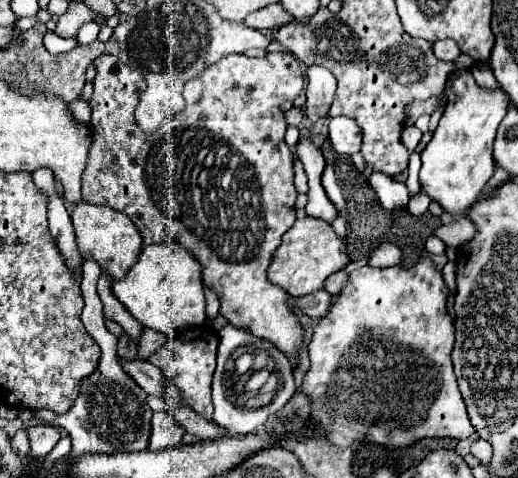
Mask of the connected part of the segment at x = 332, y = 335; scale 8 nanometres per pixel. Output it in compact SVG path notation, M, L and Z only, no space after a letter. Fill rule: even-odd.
M419 258L419 262L411 268L403 266L391 266L391 268L371 268L363 266L355 272L349 274L347 286L341 290L341 294L335 296L335 304L331 312L319 320L315 326L315 334L309 342L309 356L311 356L311 368L303 378L301 392L309 394L313 400L313 422L321 426L323 432L329 434L331 442L337 444L339 448L351 446L355 440L359 442L371 442L371 444L381 444L381 446L409 446L421 438L469 438L475 434L473 424L467 416L465 402L461 398L461 392L457 388L457 380L453 374L453 364L451 364L451 352L453 352L453 342L455 342L455 328L453 320L447 312L447 296L449 290L441 278L441 272L433 266L429 258Z

